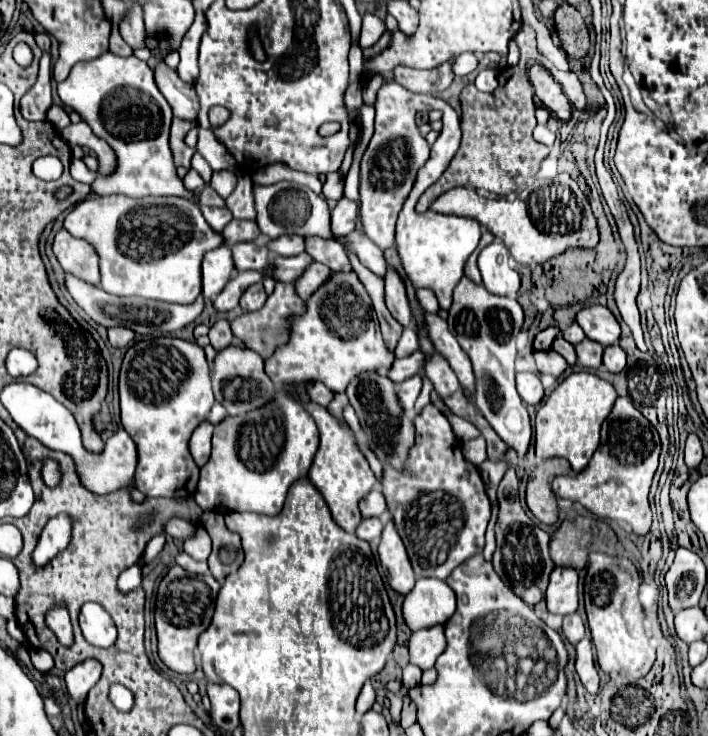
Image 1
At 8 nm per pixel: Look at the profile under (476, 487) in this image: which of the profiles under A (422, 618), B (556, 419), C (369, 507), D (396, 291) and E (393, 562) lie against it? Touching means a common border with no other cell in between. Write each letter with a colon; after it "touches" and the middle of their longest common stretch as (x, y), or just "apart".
A: touches (432, 577)
B: apart
C: touches (384, 498)
D: apart
E: touches (404, 546)

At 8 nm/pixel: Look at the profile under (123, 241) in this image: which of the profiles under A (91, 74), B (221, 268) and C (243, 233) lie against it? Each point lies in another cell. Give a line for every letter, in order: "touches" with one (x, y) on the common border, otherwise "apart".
A: touches (144, 197)
B: touches (201, 264)
C: touches (222, 238)

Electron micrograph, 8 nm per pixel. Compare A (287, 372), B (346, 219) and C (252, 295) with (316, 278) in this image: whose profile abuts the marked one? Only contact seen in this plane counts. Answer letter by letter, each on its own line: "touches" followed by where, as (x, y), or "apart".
A: touches (320, 285)
B: apart
C: apart

